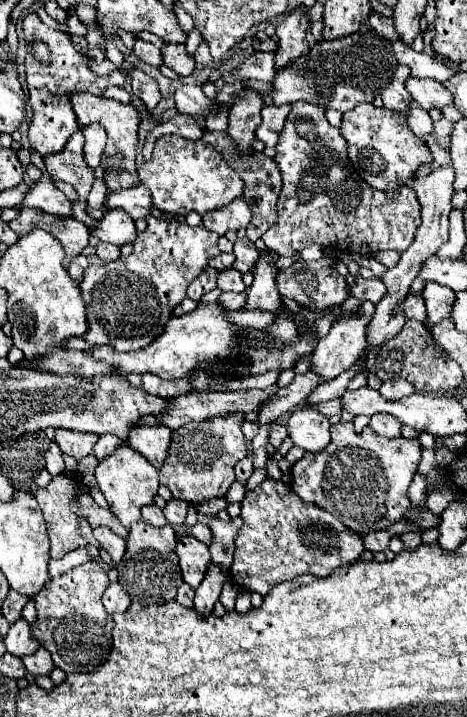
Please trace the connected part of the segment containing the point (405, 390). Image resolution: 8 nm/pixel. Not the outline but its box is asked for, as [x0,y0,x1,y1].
[379,379,415,399]

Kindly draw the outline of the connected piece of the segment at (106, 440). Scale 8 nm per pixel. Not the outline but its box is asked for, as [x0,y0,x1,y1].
[93,435,123,459]

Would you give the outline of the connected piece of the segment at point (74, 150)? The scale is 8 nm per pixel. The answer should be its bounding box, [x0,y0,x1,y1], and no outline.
[43,131,99,229]

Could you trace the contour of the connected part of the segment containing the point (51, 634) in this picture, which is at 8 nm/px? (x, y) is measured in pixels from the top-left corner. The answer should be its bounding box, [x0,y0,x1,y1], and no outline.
[31,561,113,673]

